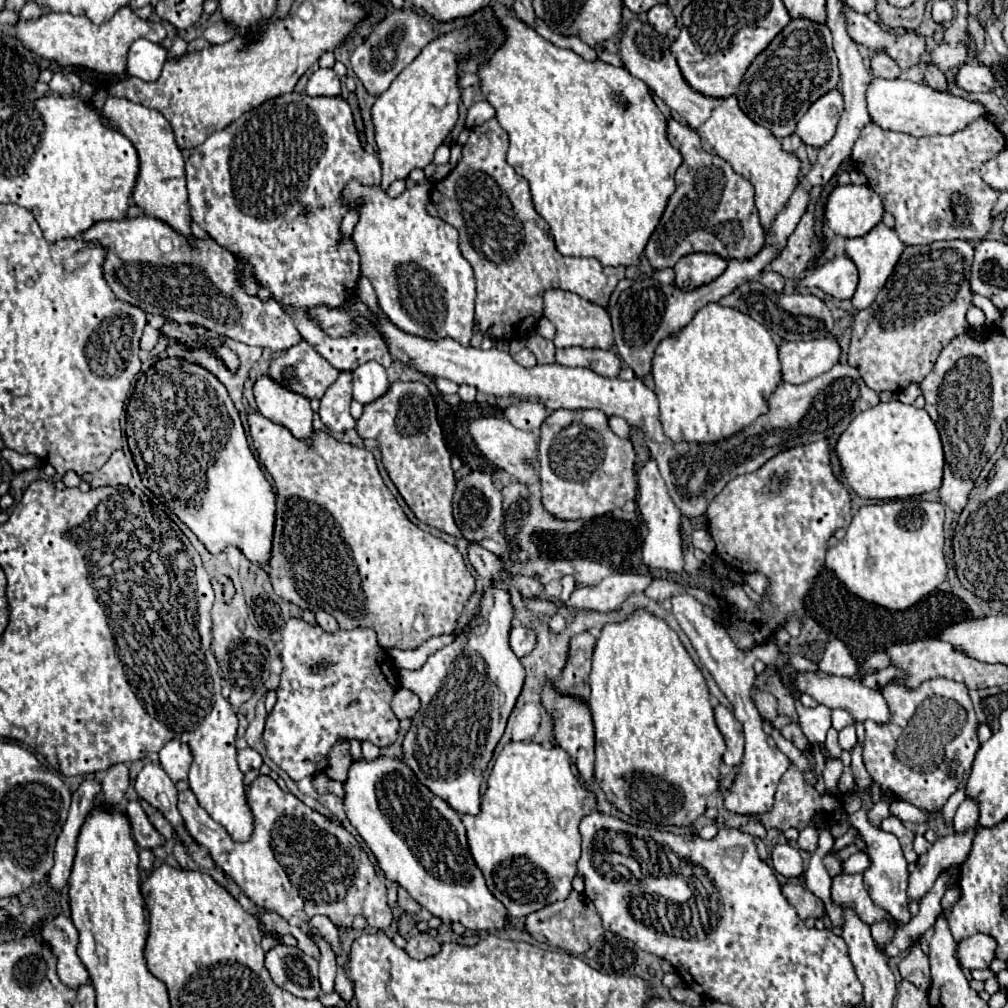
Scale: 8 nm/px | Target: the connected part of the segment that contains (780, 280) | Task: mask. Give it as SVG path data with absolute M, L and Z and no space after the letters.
M774 271L762 273L762 283L776 293L782 293L782 289L784 289L784 277L780 273L774 273Z

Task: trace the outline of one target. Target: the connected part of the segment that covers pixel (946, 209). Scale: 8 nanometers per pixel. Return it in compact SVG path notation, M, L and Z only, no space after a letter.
M986 119L976 121L968 129L954 135L934 135L934 137L914 138L899 132L893 132L876 123L868 123L852 149L852 163L868 179L868 185L880 195L886 211L896 219L894 231L898 233L904 245L928 245L940 239L964 239L964 241L982 241L992 229L994 217L992 209L1000 191L992 189L980 177L980 167L988 159L996 157L1006 145L1000 129Z

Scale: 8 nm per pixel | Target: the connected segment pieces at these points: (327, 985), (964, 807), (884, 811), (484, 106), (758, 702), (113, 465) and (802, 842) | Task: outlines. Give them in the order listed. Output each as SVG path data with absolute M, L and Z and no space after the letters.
M312 937L320 947L320 989L324 993L334 993L334 977L336 977L336 955L332 953L330 945L324 945L318 937Z
M962 801L956 815L954 815L954 833L964 833L968 829L974 829L978 825L976 821L976 805L972 801Z
M881 800L873 805L873 807L868 812L867 817L870 824L875 827L879 827L882 820L891 815L892 814L889 809L889 802Z
M478 101L478 103L474 103L474 105L468 109L466 127L468 127L468 129L474 129L474 127L486 123L488 119L492 119L494 115L496 115L496 113L494 113L494 109L490 107L488 101Z
M756 691L752 699L754 699L754 705L756 705L760 717L764 721L772 723L776 719L776 715L778 715L778 703L776 703L774 695L770 695L768 691Z
M116 451L104 465L102 469L94 473L86 473L82 481L90 483L90 487L114 487L114 485L126 485L130 481L130 467L128 459L124 457L122 451Z
M806 827L800 831L800 837L798 837L798 847L804 849L804 851L814 851L818 845L818 829L812 829L812 827Z

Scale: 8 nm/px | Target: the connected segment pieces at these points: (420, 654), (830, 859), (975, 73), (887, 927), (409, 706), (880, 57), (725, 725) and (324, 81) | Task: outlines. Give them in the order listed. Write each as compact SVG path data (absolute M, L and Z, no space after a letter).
M440 635L440 637L432 637L428 639L426 643L422 643L418 649L412 649L412 651L400 651L400 649L386 649L386 653L392 657L392 661L398 665L398 667L404 667L404 669L420 669L426 659L436 653L438 649L442 649L444 645L452 643L456 639L456 635Z
M831 853L827 854L823 859L823 864L828 874L833 878L839 874L842 874L842 863Z
M964 63L956 73L956 85L968 93L978 91L992 91L994 89L994 75L988 65L980 63Z
M878 921L878 923L872 923L870 925L870 931L872 931L872 937L874 937L874 943L878 949L884 949L892 939L894 939L894 931L898 929L898 921Z
M398 689L394 699L392 699L392 711L398 719L412 719L416 711L420 709L420 699L408 691L408 689Z
M874 53L874 57L872 57L872 77L898 79L900 67L886 53Z
M716 705L714 715L716 715L716 725L726 741L724 763L728 767L734 767L742 761L742 755L744 755L744 733L736 717L732 717L732 711L728 711L724 705Z
M318 69L310 75L306 83L306 93L316 97L316 95L326 95L332 97L332 93L340 93L340 79L334 73L334 69Z

